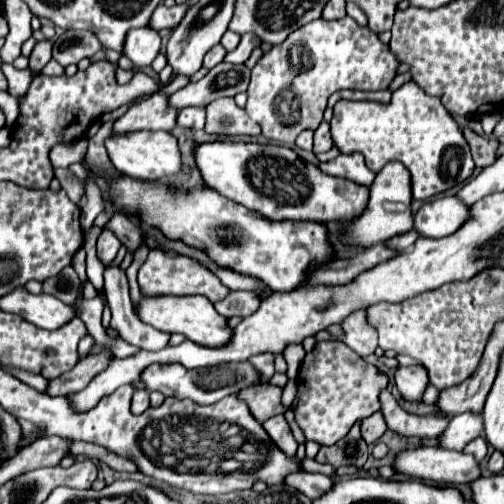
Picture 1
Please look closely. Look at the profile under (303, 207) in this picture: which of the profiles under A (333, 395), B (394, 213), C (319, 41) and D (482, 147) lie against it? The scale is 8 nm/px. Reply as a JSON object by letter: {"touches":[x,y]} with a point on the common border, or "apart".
{"A":"apart","B":{"touches":[365,207]},"C":{"touches":[279,143]},"D":"apart"}

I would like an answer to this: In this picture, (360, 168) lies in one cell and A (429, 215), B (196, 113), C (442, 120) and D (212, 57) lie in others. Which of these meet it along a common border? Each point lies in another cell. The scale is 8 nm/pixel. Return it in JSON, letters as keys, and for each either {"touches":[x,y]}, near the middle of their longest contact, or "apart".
{"A":"apart","B":"apart","C":{"touches":[363,158]},"D":"apart"}

